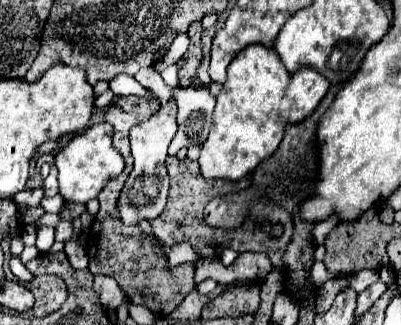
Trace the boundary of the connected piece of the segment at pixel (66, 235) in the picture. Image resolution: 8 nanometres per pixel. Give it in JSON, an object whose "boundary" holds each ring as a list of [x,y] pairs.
{"boundary":[[[62,219],[62,221],[60,221],[56,227],[54,227],[54,231],[56,231],[56,241],[66,243],[66,241],[72,237],[72,223]]]}

